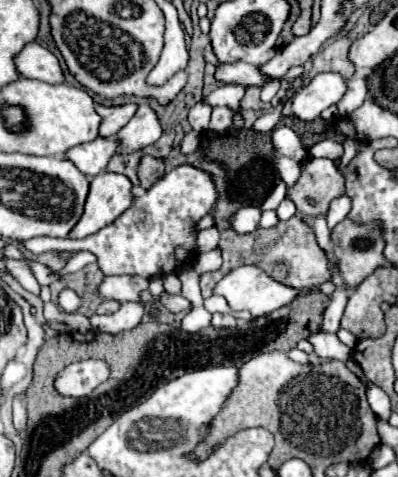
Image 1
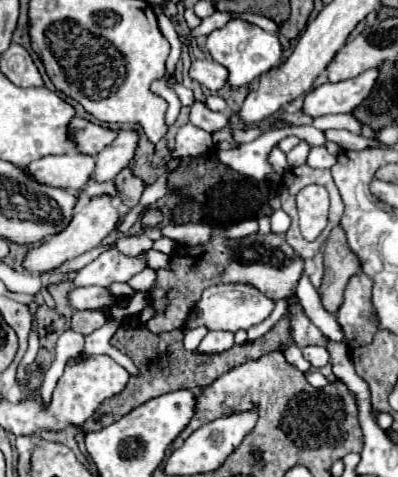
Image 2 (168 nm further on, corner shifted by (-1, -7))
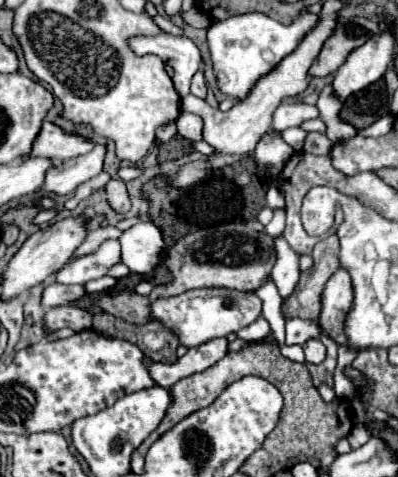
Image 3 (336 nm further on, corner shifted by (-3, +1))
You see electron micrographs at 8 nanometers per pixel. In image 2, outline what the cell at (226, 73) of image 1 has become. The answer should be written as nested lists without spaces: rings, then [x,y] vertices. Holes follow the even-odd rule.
[[[211,58],[193,60],[189,68],[189,76],[199,84],[207,86],[209,90],[219,90],[221,86],[227,84],[227,70],[221,64],[213,62]]]

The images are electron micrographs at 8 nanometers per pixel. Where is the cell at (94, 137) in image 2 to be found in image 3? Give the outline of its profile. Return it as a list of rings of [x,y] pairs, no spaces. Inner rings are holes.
[[[45,122],[43,132],[39,132],[39,140],[35,140],[31,156],[47,156],[49,160],[65,162],[91,152],[93,146],[95,142],[89,138],[81,134],[69,134],[55,122]]]

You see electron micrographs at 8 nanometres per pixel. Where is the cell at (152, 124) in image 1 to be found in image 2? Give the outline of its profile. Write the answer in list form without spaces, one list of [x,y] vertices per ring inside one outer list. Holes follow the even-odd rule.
[[[119,132],[117,138],[95,156],[95,172],[93,180],[107,182],[113,180],[133,158],[137,148],[137,132]]]

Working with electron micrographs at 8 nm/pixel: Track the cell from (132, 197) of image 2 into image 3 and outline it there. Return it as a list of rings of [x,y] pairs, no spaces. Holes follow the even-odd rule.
[[[111,178],[107,182],[105,190],[107,190],[107,200],[113,206],[113,210],[117,210],[117,212],[129,212],[131,200],[129,200],[129,192],[127,192],[127,186],[125,186],[123,180]]]

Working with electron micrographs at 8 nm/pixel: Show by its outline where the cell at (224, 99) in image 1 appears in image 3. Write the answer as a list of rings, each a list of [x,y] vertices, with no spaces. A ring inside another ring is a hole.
[[[292,127],[282,133],[282,138],[295,152],[299,152],[303,148],[303,142],[307,138],[307,132],[303,128]]]

